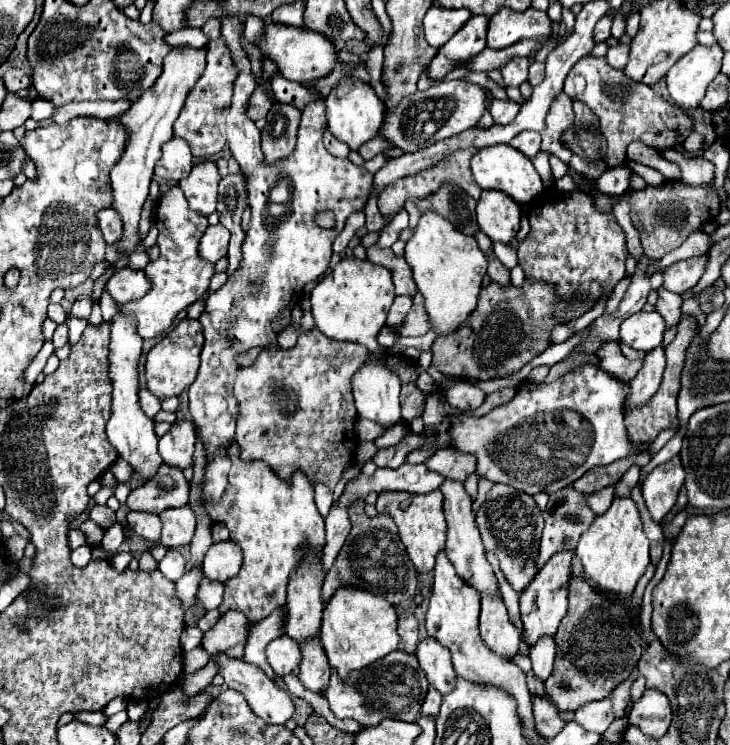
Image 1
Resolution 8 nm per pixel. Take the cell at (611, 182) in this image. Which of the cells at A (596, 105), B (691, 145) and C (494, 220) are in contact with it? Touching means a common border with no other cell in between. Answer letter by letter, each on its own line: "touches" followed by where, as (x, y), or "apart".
A: touches (616, 164)
B: apart
C: apart

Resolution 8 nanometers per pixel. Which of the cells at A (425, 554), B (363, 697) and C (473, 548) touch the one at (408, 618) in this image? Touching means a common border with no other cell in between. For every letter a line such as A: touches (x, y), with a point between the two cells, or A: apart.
A: apart
B: touches (407, 651)
C: apart

